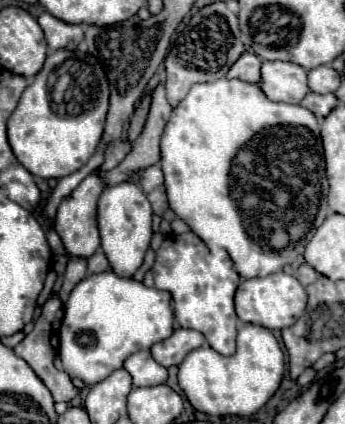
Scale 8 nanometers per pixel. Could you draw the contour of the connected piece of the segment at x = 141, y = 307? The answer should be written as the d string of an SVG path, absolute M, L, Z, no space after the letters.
M114 272L90 274L76 284L66 306L60 328L60 358L64 372L92 386L122 368L124 360L138 352L150 350L152 344L170 338L174 316L170 294L146 288L132 278L118 278Z

